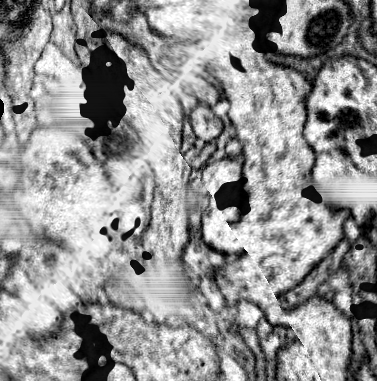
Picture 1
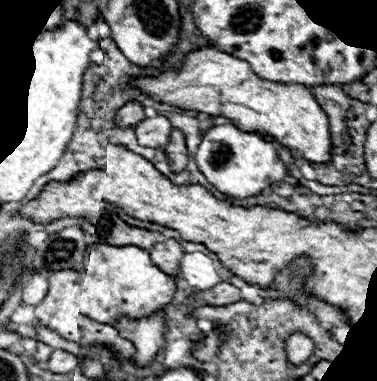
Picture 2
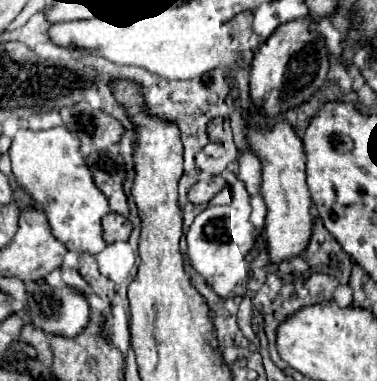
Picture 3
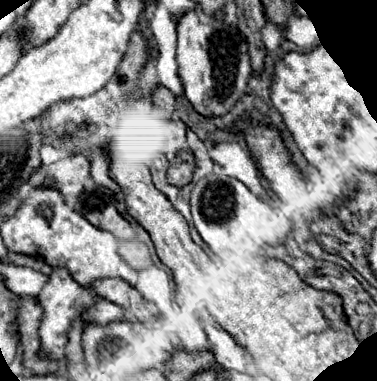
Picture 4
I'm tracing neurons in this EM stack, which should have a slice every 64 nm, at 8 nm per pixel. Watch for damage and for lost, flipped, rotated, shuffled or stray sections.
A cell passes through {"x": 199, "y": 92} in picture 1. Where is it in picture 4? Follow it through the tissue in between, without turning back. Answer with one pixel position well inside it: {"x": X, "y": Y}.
{"x": 163, "y": 100}

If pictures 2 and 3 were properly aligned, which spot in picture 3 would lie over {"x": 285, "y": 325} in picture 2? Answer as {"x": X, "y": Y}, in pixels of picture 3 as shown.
{"x": 113, "y": 372}

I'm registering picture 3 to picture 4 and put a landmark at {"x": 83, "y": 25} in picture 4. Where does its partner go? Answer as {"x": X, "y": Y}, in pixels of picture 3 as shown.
{"x": 203, "y": 14}

